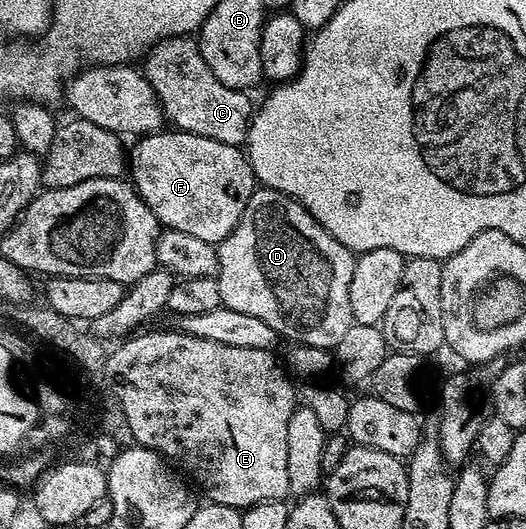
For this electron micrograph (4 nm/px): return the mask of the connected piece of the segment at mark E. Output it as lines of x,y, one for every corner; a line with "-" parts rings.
179,329
152,330
125,338
111,348
108,356
108,374
111,382
116,382
114,394
125,409
135,442
157,451
173,464
181,463
211,502
247,509
259,503
287,500
290,477
286,477
286,429
290,429
290,417
298,406
297,384
281,364
281,368
276,364
275,354
218,345
218,341
206,341

